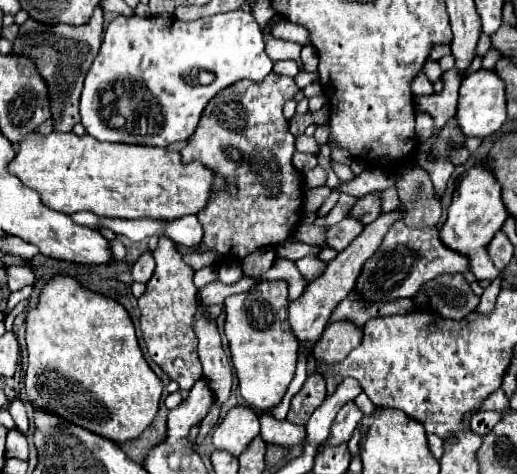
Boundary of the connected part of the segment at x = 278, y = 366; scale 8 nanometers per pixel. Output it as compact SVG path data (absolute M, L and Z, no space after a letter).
M261 279L251 291L231 295L225 301L225 337L239 379L239 393L247 405L259 411L275 409L295 377L299 343L295 343L295 335L291 335L291 325L287 323L287 287L283 279Z

